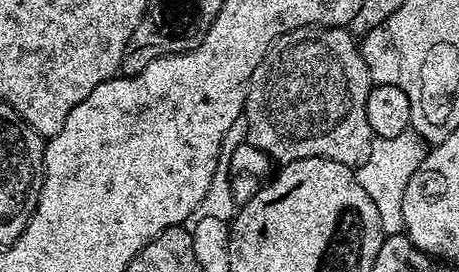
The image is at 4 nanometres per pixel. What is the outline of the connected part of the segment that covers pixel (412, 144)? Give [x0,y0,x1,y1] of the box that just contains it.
[357,130,427,235]

